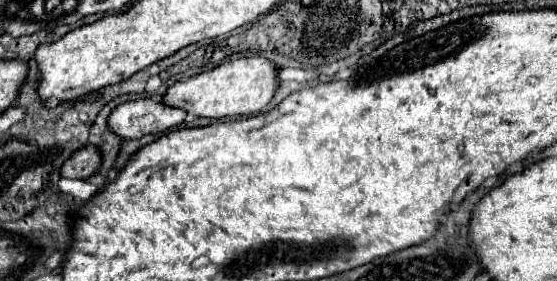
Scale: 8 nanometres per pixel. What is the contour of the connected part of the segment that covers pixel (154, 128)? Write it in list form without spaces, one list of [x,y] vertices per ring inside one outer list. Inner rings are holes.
[[[158,99],[124,101],[112,109],[108,127],[122,139],[140,139],[144,135],[156,135],[182,123],[186,113],[182,109],[166,107]]]

